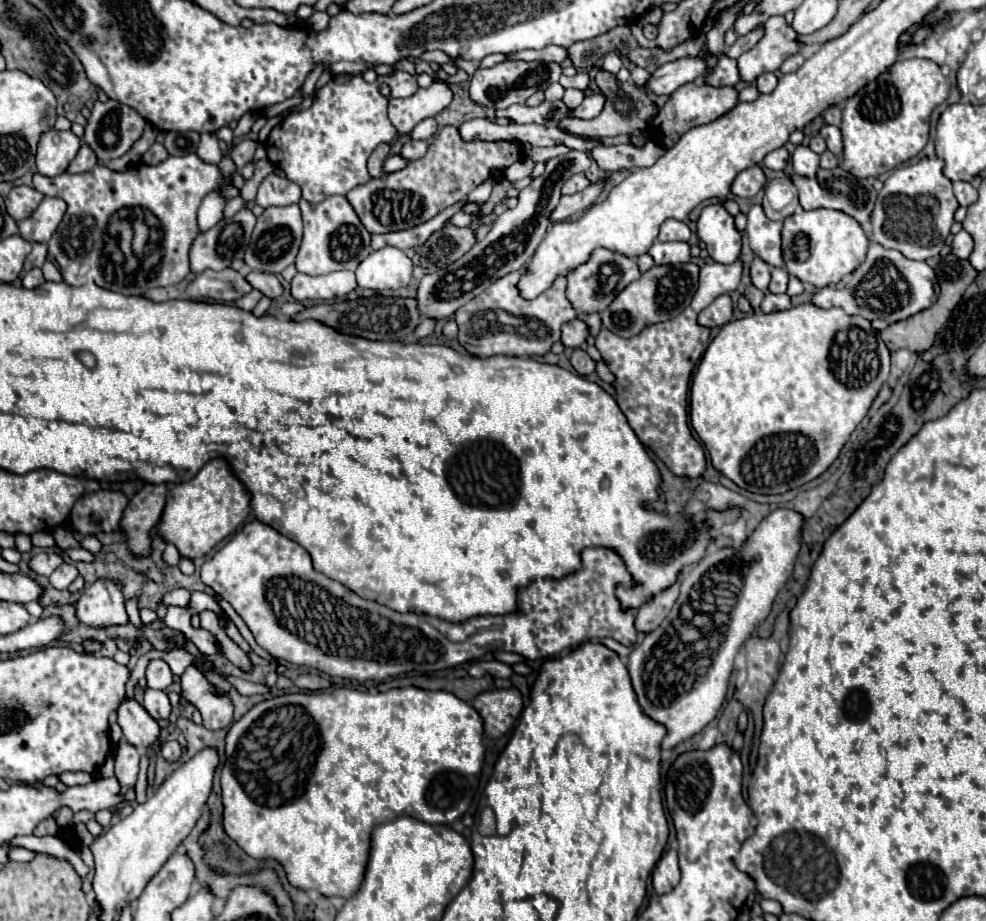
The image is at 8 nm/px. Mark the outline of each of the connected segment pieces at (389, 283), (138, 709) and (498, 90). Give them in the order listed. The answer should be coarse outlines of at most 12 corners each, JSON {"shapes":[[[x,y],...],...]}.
{"shapes":[[[385,246],[355,270],[359,288],[397,290],[411,282],[403,250]],[[135,700],[117,710],[133,746],[159,742],[159,724]],[[505,60],[477,68],[471,98],[507,108],[557,82],[553,62]]]}

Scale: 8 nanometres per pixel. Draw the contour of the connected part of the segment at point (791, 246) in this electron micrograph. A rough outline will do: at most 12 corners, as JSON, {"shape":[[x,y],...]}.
{"shape":[[799,210],[783,222],[787,272],[837,284],[869,240],[839,210]]}

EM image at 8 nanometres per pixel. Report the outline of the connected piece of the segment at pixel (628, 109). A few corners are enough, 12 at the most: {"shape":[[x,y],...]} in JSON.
{"shape":[[601,70],[607,94],[599,118],[577,120],[570,110],[557,126],[589,138],[633,134],[649,126],[655,102],[633,82]]}

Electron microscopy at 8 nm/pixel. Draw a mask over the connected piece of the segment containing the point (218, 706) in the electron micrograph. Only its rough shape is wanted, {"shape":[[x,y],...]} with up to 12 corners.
{"shape":[[195,666],[181,676],[181,696],[207,730],[231,724],[231,698]]}

